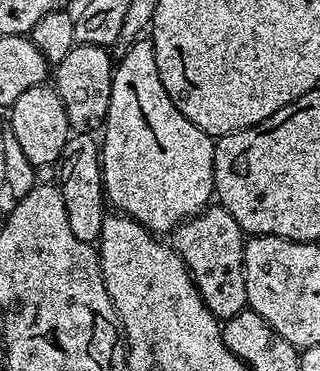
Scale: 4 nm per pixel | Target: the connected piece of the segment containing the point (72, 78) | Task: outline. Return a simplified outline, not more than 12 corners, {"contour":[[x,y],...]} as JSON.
{"contour":[[76,44],[53,68],[72,133],[109,114],[113,56]]}

